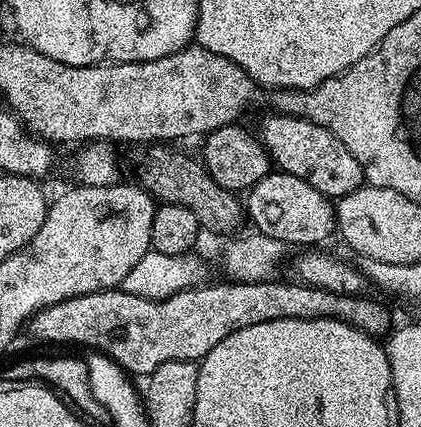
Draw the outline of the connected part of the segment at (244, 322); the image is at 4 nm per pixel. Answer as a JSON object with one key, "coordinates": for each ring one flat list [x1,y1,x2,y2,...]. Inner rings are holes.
{"coordinates":[[280,279,205,283,182,290,165,300,138,298,138,294,123,290,95,292,42,309,31,317,30,329,38,339,48,344,81,344,85,350,104,353,133,377,147,378,162,366,162,362,203,360,214,346,218,346,218,342,222,342,222,338,234,334,234,330,258,326,258,322,328,316,332,320,353,324,358,330,377,338,383,337,393,327,391,314,378,301,366,300,365,295,342,295,299,282,287,284]]}

